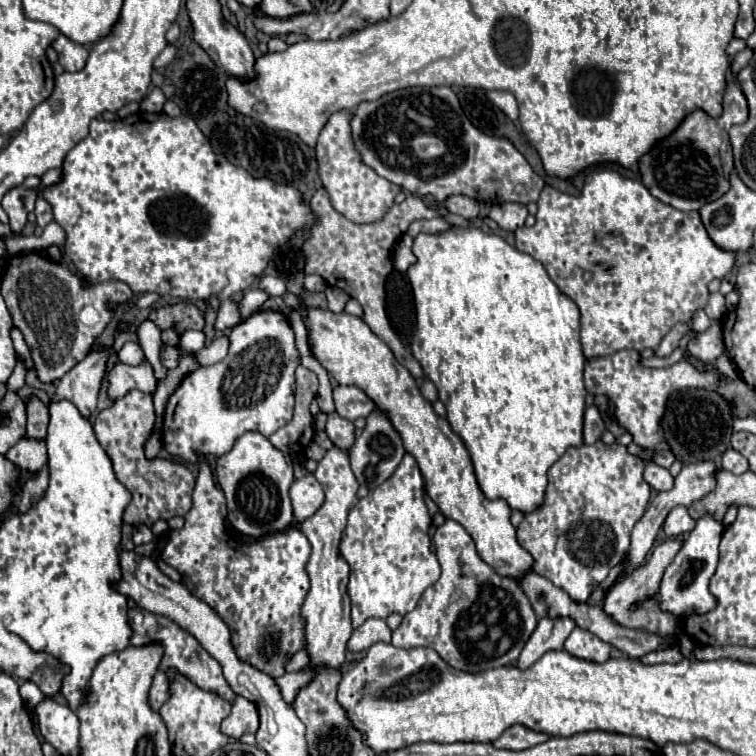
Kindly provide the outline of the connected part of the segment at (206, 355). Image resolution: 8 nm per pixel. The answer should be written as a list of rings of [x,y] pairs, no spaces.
[[[219,336],[209,346],[205,346],[203,350],[197,352],[197,360],[199,360],[201,366],[209,366],[209,364],[215,364],[215,362],[221,362],[227,356],[227,350],[229,350],[227,336]]]

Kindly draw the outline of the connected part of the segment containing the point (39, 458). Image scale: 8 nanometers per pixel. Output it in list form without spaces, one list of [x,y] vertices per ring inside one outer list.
[[[19,440],[15,446],[11,446],[5,454],[9,462],[15,464],[19,472],[37,472],[41,466],[47,464],[47,450],[43,440]]]

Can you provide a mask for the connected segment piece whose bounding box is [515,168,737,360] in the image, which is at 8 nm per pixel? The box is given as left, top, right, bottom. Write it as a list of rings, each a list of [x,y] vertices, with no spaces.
[[[597,168],[591,170],[585,180],[583,180],[583,188],[579,192],[579,196],[571,196],[571,194],[563,194],[559,190],[555,190],[553,186],[545,186],[541,192],[541,198],[537,202],[537,214],[535,214],[535,226],[533,228],[519,228],[515,230],[515,248],[533,256],[535,260],[539,260],[549,278],[559,286],[559,290],[569,296],[581,310],[581,344],[583,344],[583,356],[589,358],[599,358],[599,356],[607,356],[611,352],[619,352],[623,348],[633,348],[633,350],[645,350],[645,348],[657,348],[661,338],[677,324],[677,322],[689,322],[693,312],[697,312],[699,308],[705,308],[707,298],[709,298],[709,290],[707,284],[713,278],[725,278],[731,268],[735,266],[735,252],[729,250],[721,250],[719,246],[715,246],[715,242],[709,238],[699,212],[681,212],[669,204],[663,204],[661,200],[653,198],[651,192],[641,184],[641,180],[631,180],[621,176],[617,170],[609,170],[609,168]]]

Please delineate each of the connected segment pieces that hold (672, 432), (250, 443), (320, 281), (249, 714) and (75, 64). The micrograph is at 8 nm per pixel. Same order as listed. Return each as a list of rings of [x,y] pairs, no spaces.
[[[691,388],[675,392],[667,404],[667,416],[663,416],[665,438],[677,460],[683,464],[695,464],[701,460],[719,462],[721,454],[727,450],[731,440],[731,424],[733,416],[729,412],[729,404],[721,394],[707,390],[691,390]]]
[[[243,434],[235,442],[233,450],[217,460],[215,476],[227,496],[227,518],[241,534],[261,538],[285,530],[293,522],[293,510],[289,500],[289,486],[293,482],[291,458],[285,452],[277,450],[263,434]]]
[[[309,274],[309,276],[305,278],[305,288],[307,288],[307,290],[313,290],[313,292],[323,292],[323,290],[327,288],[327,282],[325,282],[325,278],[321,278],[319,274]]]
[[[237,698],[233,704],[231,714],[223,720],[221,724],[221,732],[233,738],[241,738],[243,734],[255,734],[259,726],[259,718],[257,718],[257,704],[249,702],[247,698]]]
[[[59,36],[55,42],[53,42],[53,48],[55,52],[59,54],[59,64],[67,70],[67,72],[77,72],[77,70],[83,70],[85,68],[85,62],[87,62],[87,48],[69,40],[67,36]]]

